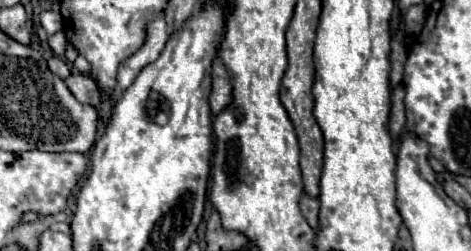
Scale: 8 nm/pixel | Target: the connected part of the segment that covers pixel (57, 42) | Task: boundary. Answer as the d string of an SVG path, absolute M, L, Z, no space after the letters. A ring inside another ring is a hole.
M64 31L54 33L54 35L48 39L48 43L50 43L54 55L64 55L64 51L66 51L66 35L64 35Z

